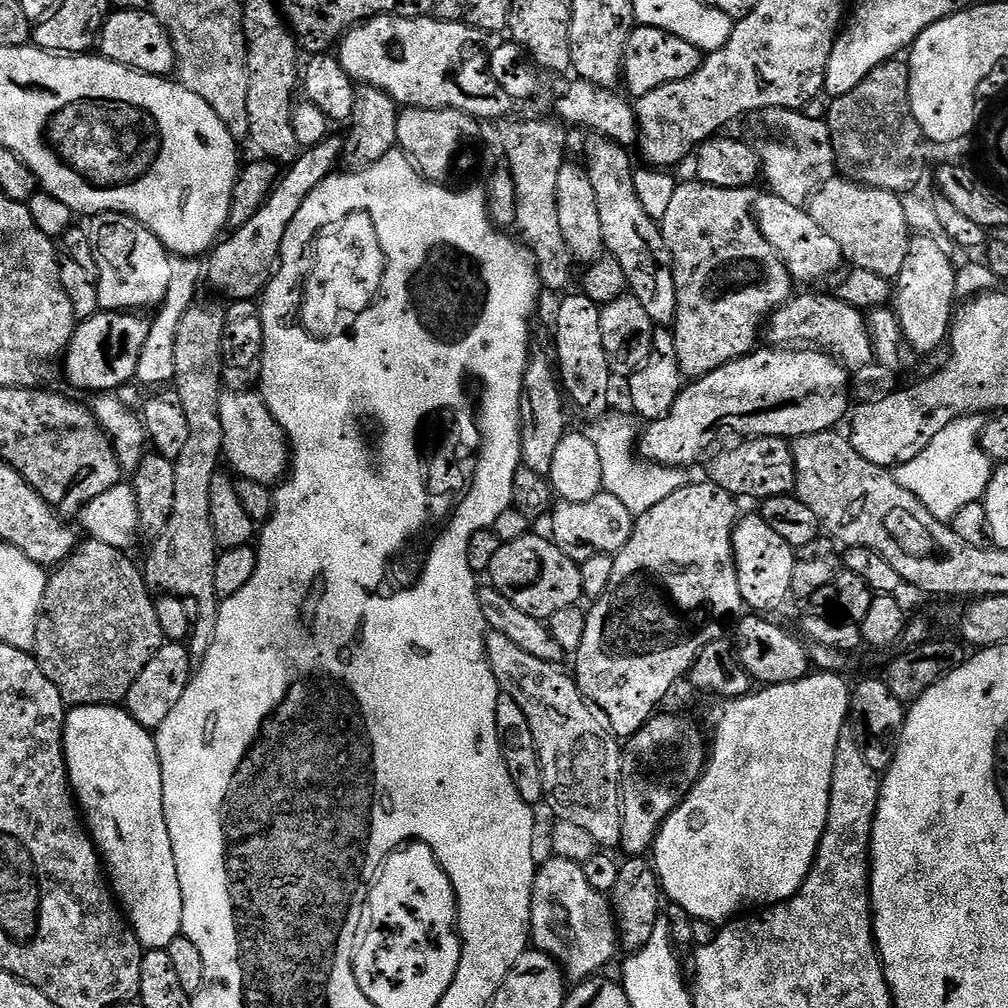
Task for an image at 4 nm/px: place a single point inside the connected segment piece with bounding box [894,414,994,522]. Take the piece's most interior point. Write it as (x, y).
(953, 471)

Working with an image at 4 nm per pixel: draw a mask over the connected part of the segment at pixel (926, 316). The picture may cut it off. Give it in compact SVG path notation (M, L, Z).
M913 235L908 242L906 262L902 262L902 270L894 280L894 311L900 328L904 331L904 343L915 355L917 352L920 356L928 356L931 352L938 351L943 344L945 347L950 336L950 327L954 322L952 300L957 299L956 274L958 268L957 265L952 265L951 258L944 253L945 245L939 239L936 240L931 240L928 236Z

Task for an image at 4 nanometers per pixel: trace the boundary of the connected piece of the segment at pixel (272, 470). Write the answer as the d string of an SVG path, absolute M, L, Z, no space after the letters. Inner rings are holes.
M256 390L225 391L220 398L220 417L224 435L223 459L232 463L231 471L250 483L279 485L290 471L290 445L282 426L274 414L270 414L263 395Z

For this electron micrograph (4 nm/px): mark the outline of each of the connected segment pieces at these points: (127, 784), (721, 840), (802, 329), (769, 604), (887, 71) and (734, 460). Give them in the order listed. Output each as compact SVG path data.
M77 704L67 709L64 717L64 760L68 763L68 783L72 785L73 793L78 801L78 807L86 821L86 827L92 837L96 851L100 853L103 867L106 869L110 887L128 921L138 938L141 948L145 950L166 950L174 938L182 935L182 890L178 886L178 866L174 866L174 850L170 842L170 830L166 830L166 818L162 806L162 766L158 758L155 735L149 729L143 728L130 715L127 707L115 704Z
M817 671L815 674L809 674L789 684L769 684L749 692L747 696L725 699L721 703L724 704L721 708L713 710L710 755L704 765L704 774L700 777L700 783L694 785L684 801L670 814L670 818L666 818L654 845L654 853L656 852L654 867L663 895L671 903L686 910L686 913L694 920L705 920L717 926L723 925L749 910L763 910L771 905L784 903L791 896L796 896L800 887L806 882L812 864L816 860L820 839L826 830L830 786L834 774L834 754L838 746L838 738L845 732L848 724L850 684L847 684L844 679L843 675L835 672Z
M808 292L805 296L793 295L787 304L776 309L768 317L766 340L772 346L815 346L835 356L849 373L857 372L862 370L862 366L874 363L872 335L865 313L842 302L835 294L823 296L820 292Z
M759 513L743 515L737 521L732 533L732 549L738 570L738 588L742 590L745 605L753 613L772 614L775 608L790 600L796 549L786 542L786 538L779 537Z
M903 59L888 60L884 64L879 64L874 70L870 70L870 74L866 74L866 78L858 86L854 86L854 90L850 90L850 94L842 94L835 97L827 105L826 121L828 123L829 132L832 135L833 150L836 155L836 171L845 180L853 180L856 184L865 184L867 188L877 188L878 190L886 190L887 192L895 192L897 194L905 194L924 176L924 167L928 164L928 148L924 138L922 126L918 126L918 122L912 117L912 107L910 106L910 94L908 87L910 86L910 74L908 73L908 65Z
M782 436L744 438L733 448L720 452L708 464L707 479L737 498L757 496L763 502L771 496L786 496L795 489L796 467L791 443Z

